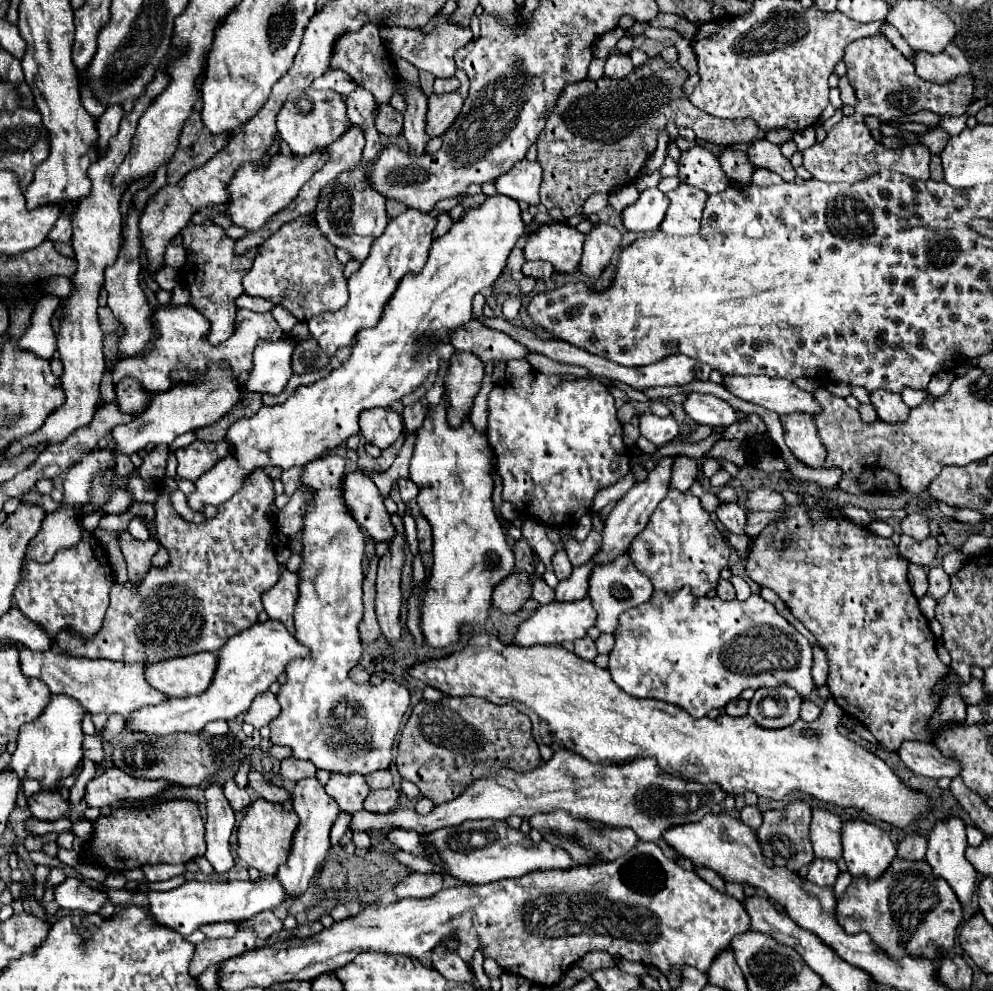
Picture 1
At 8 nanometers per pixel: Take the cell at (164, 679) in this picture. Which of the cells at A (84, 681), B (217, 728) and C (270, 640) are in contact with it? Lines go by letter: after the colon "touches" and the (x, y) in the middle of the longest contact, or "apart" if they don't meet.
A: touches (153, 686)
B: apart
C: touches (209, 684)

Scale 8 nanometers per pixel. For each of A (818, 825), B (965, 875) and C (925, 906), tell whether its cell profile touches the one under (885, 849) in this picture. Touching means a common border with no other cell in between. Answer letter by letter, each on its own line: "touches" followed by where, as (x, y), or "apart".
A: touches (841, 840)
B: apart
C: touches (880, 877)

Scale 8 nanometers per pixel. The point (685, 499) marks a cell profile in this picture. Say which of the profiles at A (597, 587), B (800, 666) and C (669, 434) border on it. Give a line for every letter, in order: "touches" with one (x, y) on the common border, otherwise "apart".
A: touches (640, 571)
B: touches (679, 589)
C: apart

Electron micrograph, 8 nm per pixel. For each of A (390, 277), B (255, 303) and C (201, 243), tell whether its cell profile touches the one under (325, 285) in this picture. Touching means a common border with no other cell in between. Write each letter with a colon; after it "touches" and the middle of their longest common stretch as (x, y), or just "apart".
A: touches (336, 309)
B: touches (261, 297)
C: touches (248, 269)

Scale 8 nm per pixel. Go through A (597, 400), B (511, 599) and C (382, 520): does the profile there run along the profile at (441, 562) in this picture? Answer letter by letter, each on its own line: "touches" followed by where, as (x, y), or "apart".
A: touches (489, 444)
B: touches (497, 585)
C: apart

